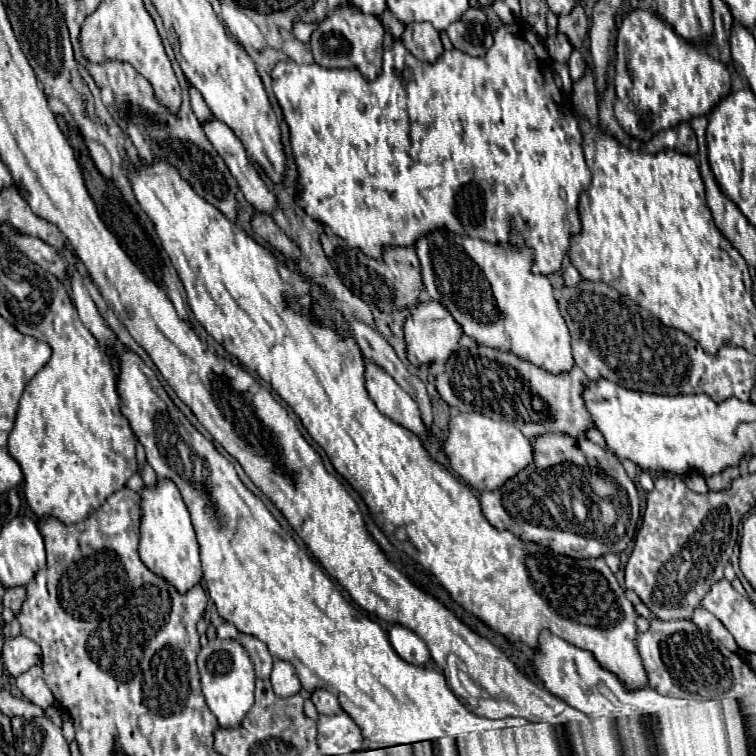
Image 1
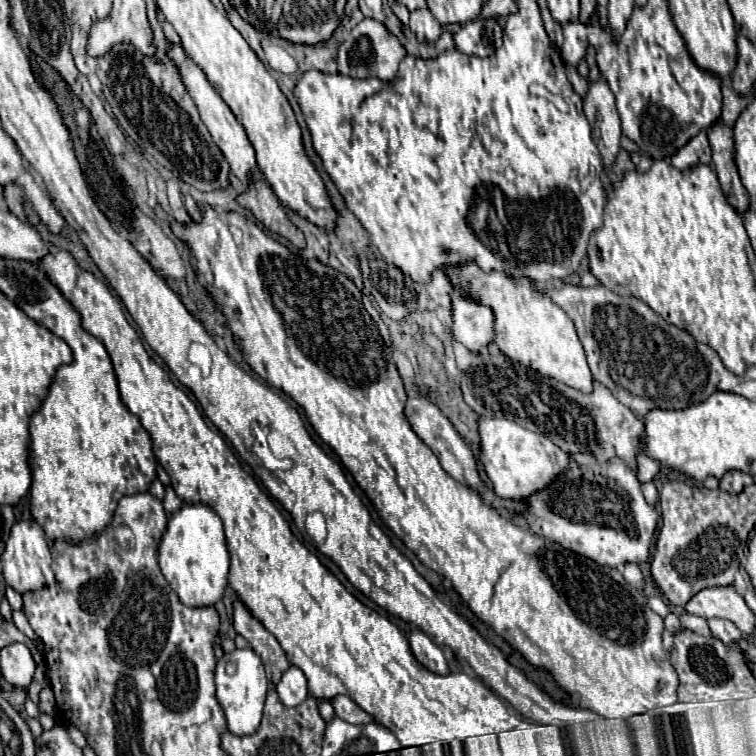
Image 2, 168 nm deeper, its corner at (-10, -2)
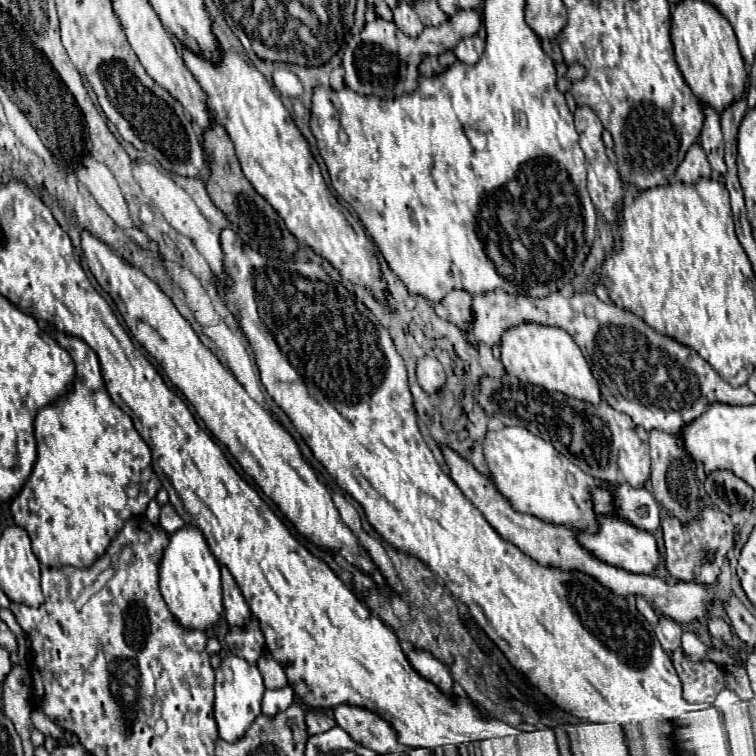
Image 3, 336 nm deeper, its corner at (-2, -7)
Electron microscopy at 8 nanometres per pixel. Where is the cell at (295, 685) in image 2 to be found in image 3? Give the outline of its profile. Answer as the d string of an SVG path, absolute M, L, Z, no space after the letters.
M290 685L282 689L268 689L262 699L262 713L264 715L276 715L278 711L284 711L294 701L294 691Z

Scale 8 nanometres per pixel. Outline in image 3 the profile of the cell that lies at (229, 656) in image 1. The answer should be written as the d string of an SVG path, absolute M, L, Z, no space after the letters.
M228 655L222 659L220 667L216 669L216 683L214 683L214 717L222 739L234 741L246 733L250 723L260 715L262 695L264 683L256 665L250 665L246 659L240 659L236 655Z

